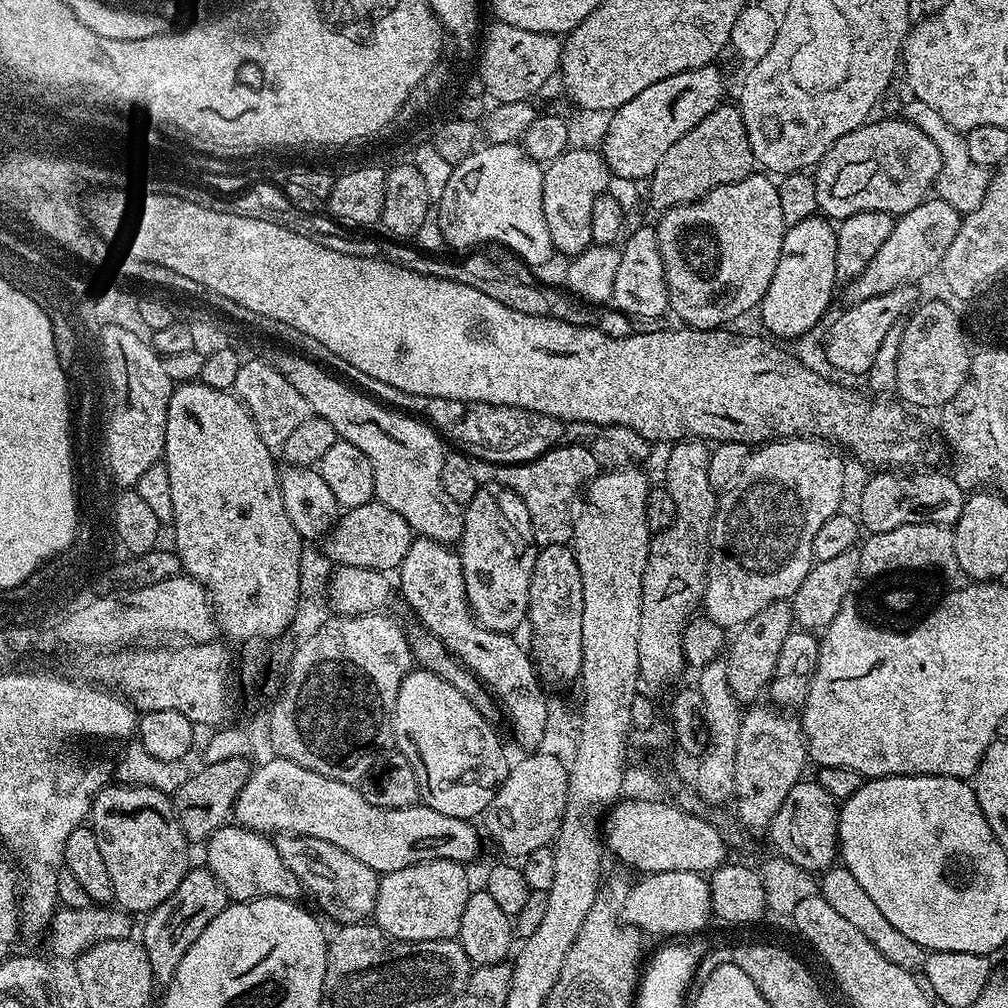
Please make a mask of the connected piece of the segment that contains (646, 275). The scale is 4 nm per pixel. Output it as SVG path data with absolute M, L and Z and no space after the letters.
M655 227L636 228L627 233L620 248L618 275L614 278L614 294L611 303L615 310L628 317L640 319L650 318L659 321L661 315L670 308L670 285L664 262L664 254L660 240L656 237Z

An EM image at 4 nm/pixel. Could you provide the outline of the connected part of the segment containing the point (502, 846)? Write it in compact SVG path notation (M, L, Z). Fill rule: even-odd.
M536 750L531 754L524 754L517 764L515 761L509 767L508 776L482 814L483 835L492 839L493 846L504 855L501 857L512 862L534 854L534 850L549 847L550 838L559 832L560 820L564 817L570 768L554 753L544 751Z

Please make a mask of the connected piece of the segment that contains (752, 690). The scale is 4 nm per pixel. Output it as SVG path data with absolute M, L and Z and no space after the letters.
M775 600L766 606L766 610L758 610L754 618L735 629L728 648L727 659L728 680L736 701L742 706L752 706L757 703L760 695L765 695L766 689L772 683L772 675L778 666L778 654L782 654L782 642L794 630L792 606L788 600Z

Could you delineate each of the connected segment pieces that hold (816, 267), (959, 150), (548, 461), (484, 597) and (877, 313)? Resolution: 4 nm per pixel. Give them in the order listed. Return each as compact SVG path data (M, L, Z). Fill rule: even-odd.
M817 214L806 218L806 222L787 225L782 238L782 254L778 258L778 266L774 270L774 278L770 278L770 286L758 305L759 318L763 329L773 337L784 342L791 342L811 333L815 324L828 312L828 303L832 300L832 291L838 287L836 279L836 228L833 221Z
M915 98L909 99L909 101L902 112L903 119L911 120L914 126L918 126L922 130L922 134L926 134L930 138L930 142L934 142L934 146L938 146L938 154L942 154L942 166L934 185L935 195L939 199L950 202L950 206L954 206L954 210L958 210L961 214L973 212L982 204L982 198L988 189L989 169L983 168L970 158L962 133L956 128L951 128L946 122L946 118L942 118L942 114L938 114L938 110L933 110L931 106L926 106L926 102Z
M561 443L559 446L550 449L545 456L539 456L538 459L531 460L529 464L514 464L505 467L503 472L505 486L513 488L524 499L524 504L528 507L528 520L532 523L532 536L537 540L537 545L568 544L572 539L572 525L574 523L572 503L575 502L576 495L579 492L581 495L582 489L598 472L598 465L591 447L582 444Z
M477 487L474 498L463 505L463 510L464 529L460 535L458 551L470 610L482 628L515 633L515 628L520 623L523 625L528 615L530 578L534 570L536 552L527 552L520 545L519 538L512 533L499 502L490 489Z
M915 287L895 288L886 294L871 296L862 302L845 307L845 312L829 326L828 333L824 332L822 336L826 356L837 373L849 372L852 376L860 377L868 373L870 366L874 366L874 357L882 346L882 340L891 328L897 327L896 319L900 315L903 317L917 303L916 292L912 288Z

